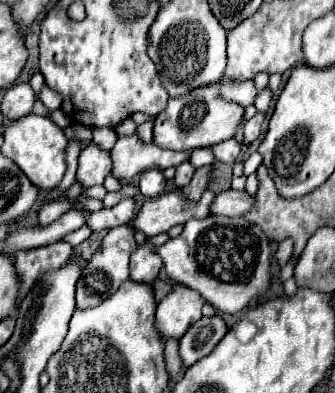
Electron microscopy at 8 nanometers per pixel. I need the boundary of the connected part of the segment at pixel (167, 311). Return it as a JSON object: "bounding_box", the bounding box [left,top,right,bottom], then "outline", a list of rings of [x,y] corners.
{"bounding_box":[155,285,205,341],"outline":[[[175,285],[175,289],[157,305],[155,319],[157,331],[163,341],[181,339],[191,323],[201,319],[201,307],[205,305],[203,297],[189,287]]]}

